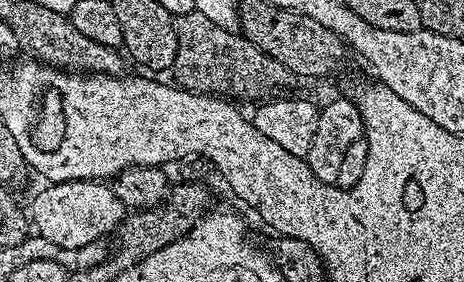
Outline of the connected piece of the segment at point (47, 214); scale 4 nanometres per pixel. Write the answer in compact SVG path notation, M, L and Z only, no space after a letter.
M80 179L79 181L71 181L70 183L49 183L46 186L46 191L41 191L37 196L33 199L33 215L31 211L31 223L35 228L36 234L40 236L40 238L45 239L49 242L53 247L62 247L63 249L79 249L83 245L91 245L91 241L95 241L96 239L105 239L109 234L116 232L117 226L121 224L121 220L125 218L127 214L127 209L120 201L115 197L115 193L113 192L112 186L108 182L98 181L95 179Z

